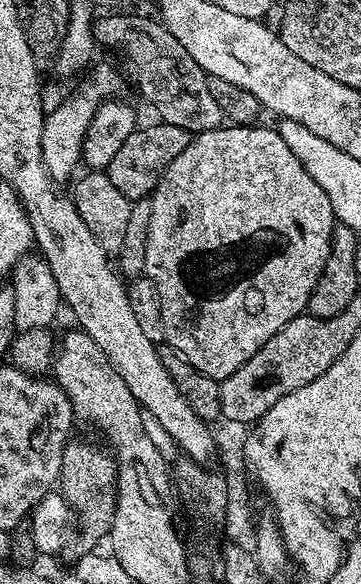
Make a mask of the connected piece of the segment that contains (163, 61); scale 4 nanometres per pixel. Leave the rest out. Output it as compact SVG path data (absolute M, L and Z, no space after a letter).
M102 17L94 22L94 40L99 46L119 45L126 52L126 69L132 80L138 84L140 92L146 96L146 101L159 113L162 121L172 123L172 127L184 127L191 135L207 133L209 129L217 129L223 124L224 118L220 107L216 107L216 99L212 99L212 91L208 91L208 74L184 51L184 47L172 31L168 31L161 20L150 17Z

